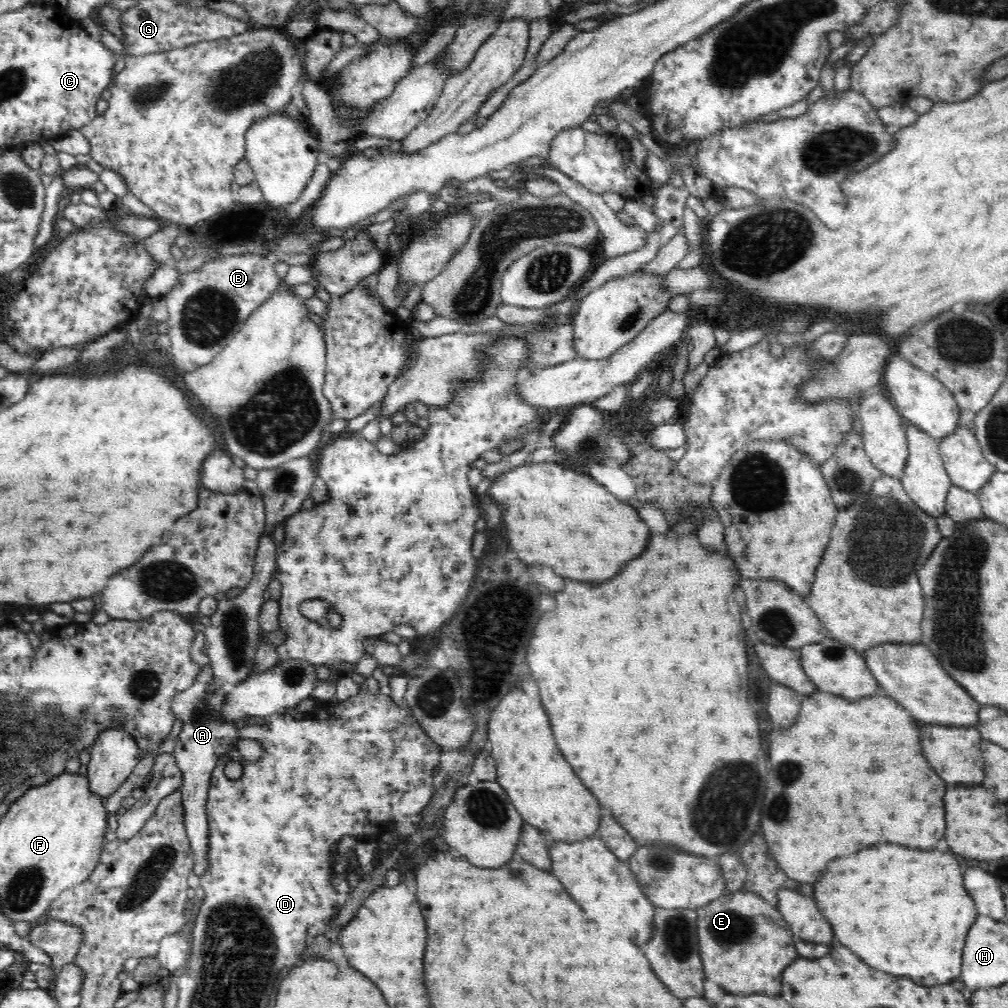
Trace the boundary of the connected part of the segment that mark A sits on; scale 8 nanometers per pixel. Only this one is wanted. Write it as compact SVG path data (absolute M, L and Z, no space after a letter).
M201 664L198 674L190 688L183 690L172 698L170 708L175 716L182 721L182 730L178 736L179 741L175 742L174 757L176 765L180 767L183 774L182 807L184 807L184 825L186 825L186 835L190 839L190 849L192 849L192 859L194 859L193 873L199 877L208 868L208 837L209 822L207 817L208 791L212 773L218 759L230 748L234 747L234 742L239 738L238 732L241 725L235 722L223 722L222 704L226 700L228 689L216 691L206 691L208 684L214 680L212 668L209 664Z

